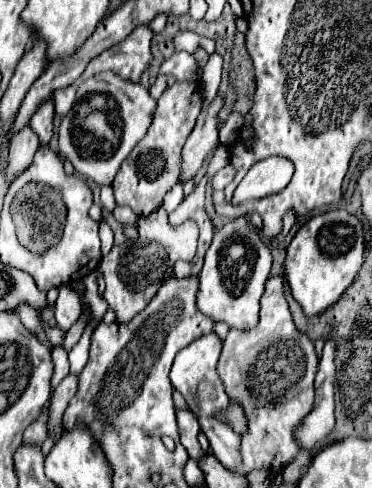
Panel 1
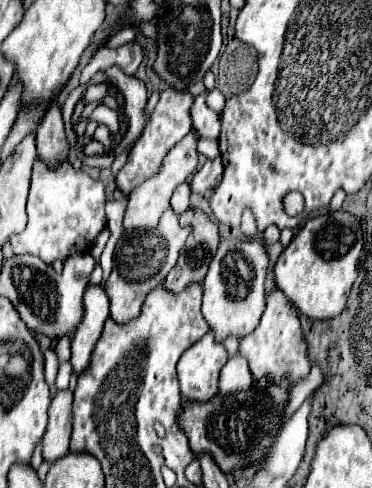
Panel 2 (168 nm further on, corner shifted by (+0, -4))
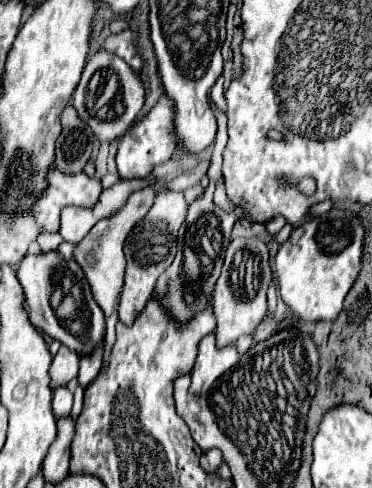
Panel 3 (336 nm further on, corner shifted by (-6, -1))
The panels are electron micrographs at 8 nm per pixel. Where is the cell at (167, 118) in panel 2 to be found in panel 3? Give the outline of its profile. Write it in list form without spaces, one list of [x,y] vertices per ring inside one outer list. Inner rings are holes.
[[[163,94],[159,98],[159,102],[151,108],[151,112],[141,118],[119,142],[119,150],[117,150],[117,170],[119,176],[123,180],[131,180],[131,178],[145,178],[153,166],[163,164],[171,158],[171,154],[177,148],[177,138],[175,138],[175,104]]]

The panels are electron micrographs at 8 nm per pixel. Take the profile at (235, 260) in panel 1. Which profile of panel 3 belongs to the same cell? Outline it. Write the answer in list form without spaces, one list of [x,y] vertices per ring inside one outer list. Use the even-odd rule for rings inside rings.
[[[235,238],[227,246],[221,276],[213,290],[213,312],[217,318],[217,346],[233,344],[239,336],[251,334],[267,312],[267,290],[273,282],[273,274],[267,262],[267,246],[259,238]]]

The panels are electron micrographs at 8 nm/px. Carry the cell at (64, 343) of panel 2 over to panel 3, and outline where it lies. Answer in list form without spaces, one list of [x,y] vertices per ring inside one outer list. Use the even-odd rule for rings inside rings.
[[[61,346],[59,352],[53,356],[53,364],[51,364],[51,386],[65,386],[69,384],[73,378],[77,378],[77,370],[79,370],[79,354],[75,354],[73,350],[69,350],[67,346]]]

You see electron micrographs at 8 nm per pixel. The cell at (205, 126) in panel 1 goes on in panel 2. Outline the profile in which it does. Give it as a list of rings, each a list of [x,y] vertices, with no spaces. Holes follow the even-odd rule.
[[[189,133],[185,139],[181,139],[171,151],[169,155],[163,159],[161,169],[151,175],[143,185],[139,185],[137,189],[133,189],[129,193],[129,203],[127,203],[127,211],[125,211],[125,219],[123,219],[123,229],[131,231],[131,229],[145,229],[145,227],[153,227],[161,213],[169,207],[169,199],[175,191],[175,187],[183,181],[187,181],[187,177],[197,169],[197,135]]]

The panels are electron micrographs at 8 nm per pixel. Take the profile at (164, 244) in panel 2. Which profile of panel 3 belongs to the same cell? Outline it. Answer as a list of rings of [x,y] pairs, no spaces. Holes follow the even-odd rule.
[[[163,190],[157,194],[155,204],[151,206],[149,214],[127,236],[127,242],[123,248],[125,258],[127,258],[127,268],[125,268],[125,284],[123,284],[123,292],[121,292],[121,304],[119,304],[119,320],[123,324],[127,324],[127,326],[133,324],[133,320],[145,308],[147,300],[153,296],[157,278],[173,262],[175,252],[177,252],[179,228],[183,226],[185,218],[187,218],[187,202],[185,202],[183,194],[173,192],[173,190]]]

